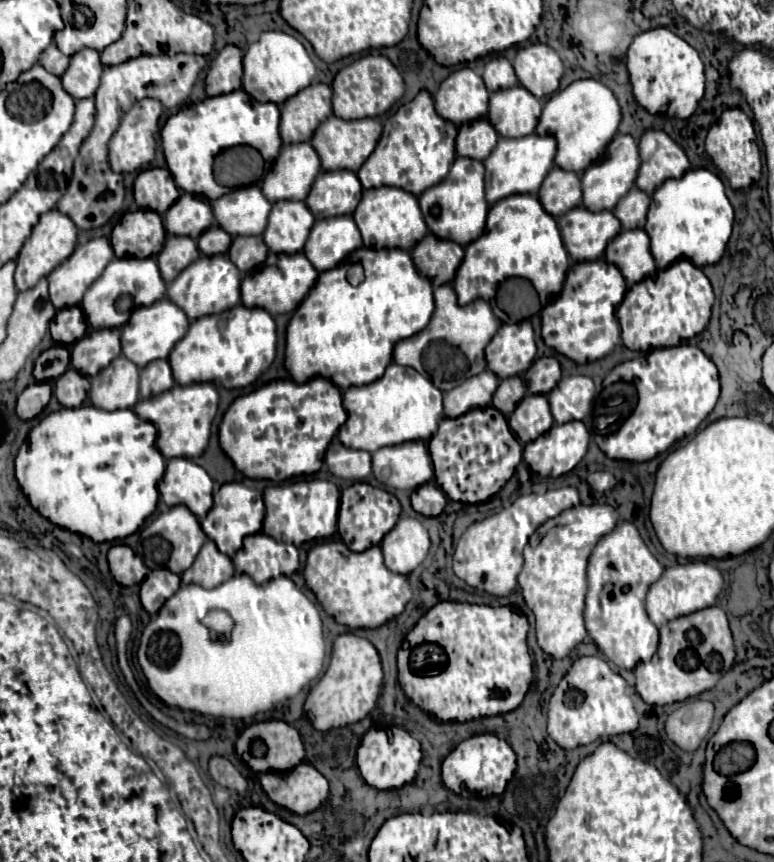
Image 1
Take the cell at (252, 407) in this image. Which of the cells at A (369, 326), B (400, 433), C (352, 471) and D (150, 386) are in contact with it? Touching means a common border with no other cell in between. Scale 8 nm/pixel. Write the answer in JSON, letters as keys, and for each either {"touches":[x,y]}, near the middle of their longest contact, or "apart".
{"A":{"touches":[317,376]},"B":{"touches":[346,413]},"C":{"touches":[326,451]},"D":"apart"}

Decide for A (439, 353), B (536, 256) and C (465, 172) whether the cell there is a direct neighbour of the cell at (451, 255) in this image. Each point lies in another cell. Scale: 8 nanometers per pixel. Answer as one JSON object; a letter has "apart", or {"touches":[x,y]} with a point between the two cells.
{"A":{"touches":[442,284]},"B":{"touches":[461,261]},"C":{"touches":[446,239]}}

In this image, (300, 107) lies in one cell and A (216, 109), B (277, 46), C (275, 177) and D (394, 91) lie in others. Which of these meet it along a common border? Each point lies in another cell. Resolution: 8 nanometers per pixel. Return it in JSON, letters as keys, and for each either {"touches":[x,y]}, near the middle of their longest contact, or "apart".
{"A":{"touches":[278,125]},"B":{"touches":[295,94]},"C":{"touches":[296,142]},"D":{"touches":[331,98]}}

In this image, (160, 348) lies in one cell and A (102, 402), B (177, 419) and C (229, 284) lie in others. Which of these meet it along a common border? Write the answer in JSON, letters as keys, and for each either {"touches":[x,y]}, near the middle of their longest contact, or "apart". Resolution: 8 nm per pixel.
{"A":{"touches":[130,360]},"B":"apart","C":{"touches":[179,307]}}

